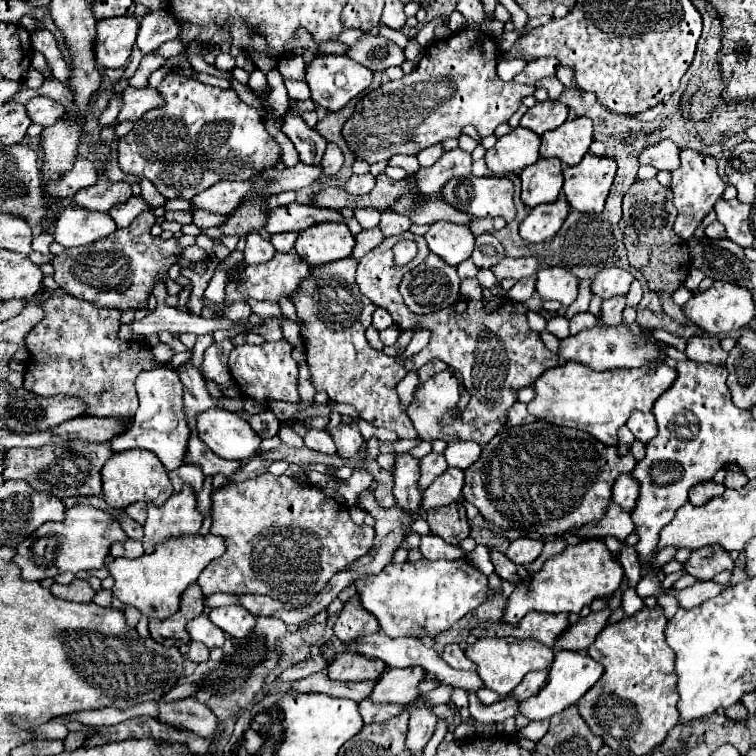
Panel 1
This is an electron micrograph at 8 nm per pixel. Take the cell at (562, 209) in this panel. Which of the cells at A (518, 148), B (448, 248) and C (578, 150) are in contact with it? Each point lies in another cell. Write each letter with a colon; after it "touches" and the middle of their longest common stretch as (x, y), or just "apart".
A: apart
B: apart
C: apart

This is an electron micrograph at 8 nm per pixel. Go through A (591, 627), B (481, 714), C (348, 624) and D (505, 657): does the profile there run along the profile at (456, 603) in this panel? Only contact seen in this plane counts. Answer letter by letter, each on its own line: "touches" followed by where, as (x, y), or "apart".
A: apart
B: apart
C: touches (366, 609)
D: apart

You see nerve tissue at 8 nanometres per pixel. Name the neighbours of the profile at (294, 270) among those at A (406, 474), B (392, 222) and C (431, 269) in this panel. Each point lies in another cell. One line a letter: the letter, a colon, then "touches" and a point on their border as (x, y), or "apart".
A: apart
B: apart
C: apart

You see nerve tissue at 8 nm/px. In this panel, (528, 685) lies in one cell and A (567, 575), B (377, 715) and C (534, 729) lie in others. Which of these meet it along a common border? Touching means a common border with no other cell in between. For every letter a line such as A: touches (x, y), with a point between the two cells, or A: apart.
A: apart
B: apart
C: apart

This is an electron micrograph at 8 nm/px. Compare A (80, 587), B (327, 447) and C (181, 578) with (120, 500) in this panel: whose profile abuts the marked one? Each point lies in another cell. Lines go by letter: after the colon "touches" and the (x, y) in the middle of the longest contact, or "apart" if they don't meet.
A: apart
B: apart
C: apart

